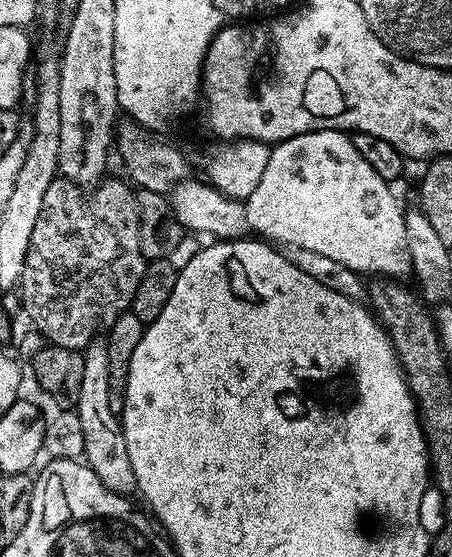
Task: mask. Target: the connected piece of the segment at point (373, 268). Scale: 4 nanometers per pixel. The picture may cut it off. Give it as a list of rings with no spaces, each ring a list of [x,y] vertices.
[[[308,131],[304,135],[281,139],[271,148],[270,161],[266,161],[262,181],[258,181],[254,193],[243,198],[229,197],[207,182],[187,179],[172,188],[170,202],[174,217],[189,232],[201,231],[204,235],[212,235],[208,237],[216,241],[263,237],[276,245],[284,243],[285,248],[311,249],[339,261],[346,265],[346,269],[354,269],[361,277],[403,280],[404,275],[412,275],[412,262],[406,245],[405,208],[400,207],[392,190],[385,179],[374,173],[374,168],[362,158],[362,153],[354,149],[345,132]]]

